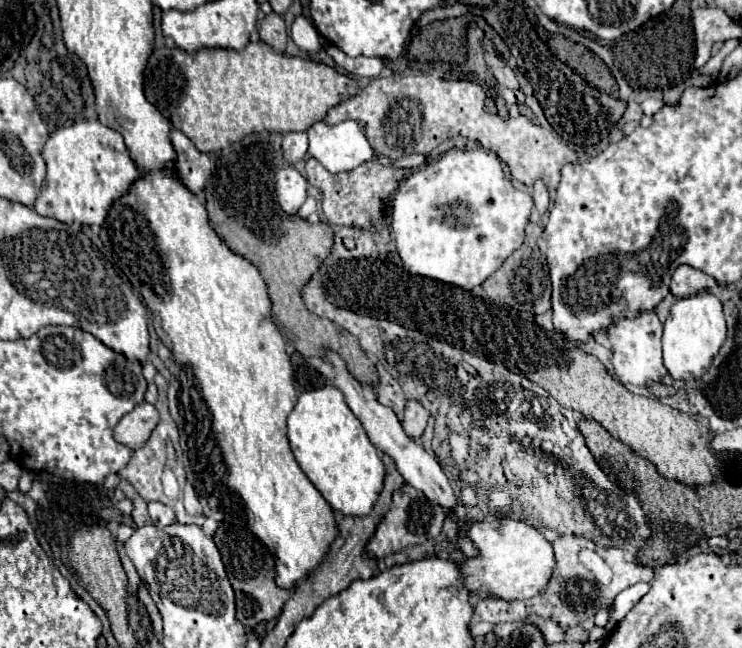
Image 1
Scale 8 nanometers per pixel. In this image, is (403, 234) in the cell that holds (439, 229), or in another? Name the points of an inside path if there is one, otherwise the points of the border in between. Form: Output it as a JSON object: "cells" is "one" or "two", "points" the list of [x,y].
{"cells":"one","points":[[403,236]]}

